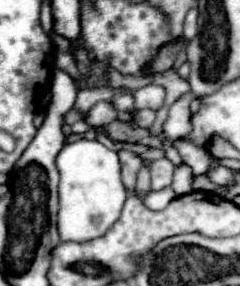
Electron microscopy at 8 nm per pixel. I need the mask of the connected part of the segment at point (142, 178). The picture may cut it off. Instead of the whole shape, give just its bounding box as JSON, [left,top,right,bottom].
[135,163,151,197]

